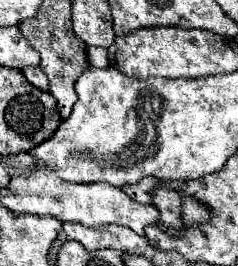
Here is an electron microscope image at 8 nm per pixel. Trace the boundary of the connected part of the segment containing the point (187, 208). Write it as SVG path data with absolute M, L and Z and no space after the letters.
M181 196L181 222L185 228L193 224L205 224L209 220L209 208L205 204L193 200L193 196Z

